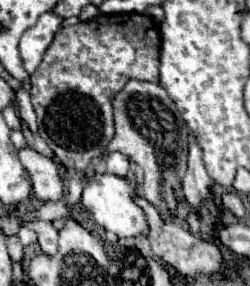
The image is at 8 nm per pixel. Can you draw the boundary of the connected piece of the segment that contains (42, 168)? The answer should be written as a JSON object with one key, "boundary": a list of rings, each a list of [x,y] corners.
{"boundary":[[[26,145],[20,149],[20,161],[30,173],[34,193],[40,201],[58,201],[62,197],[64,183],[58,175],[58,165],[50,157],[44,157]]]}

